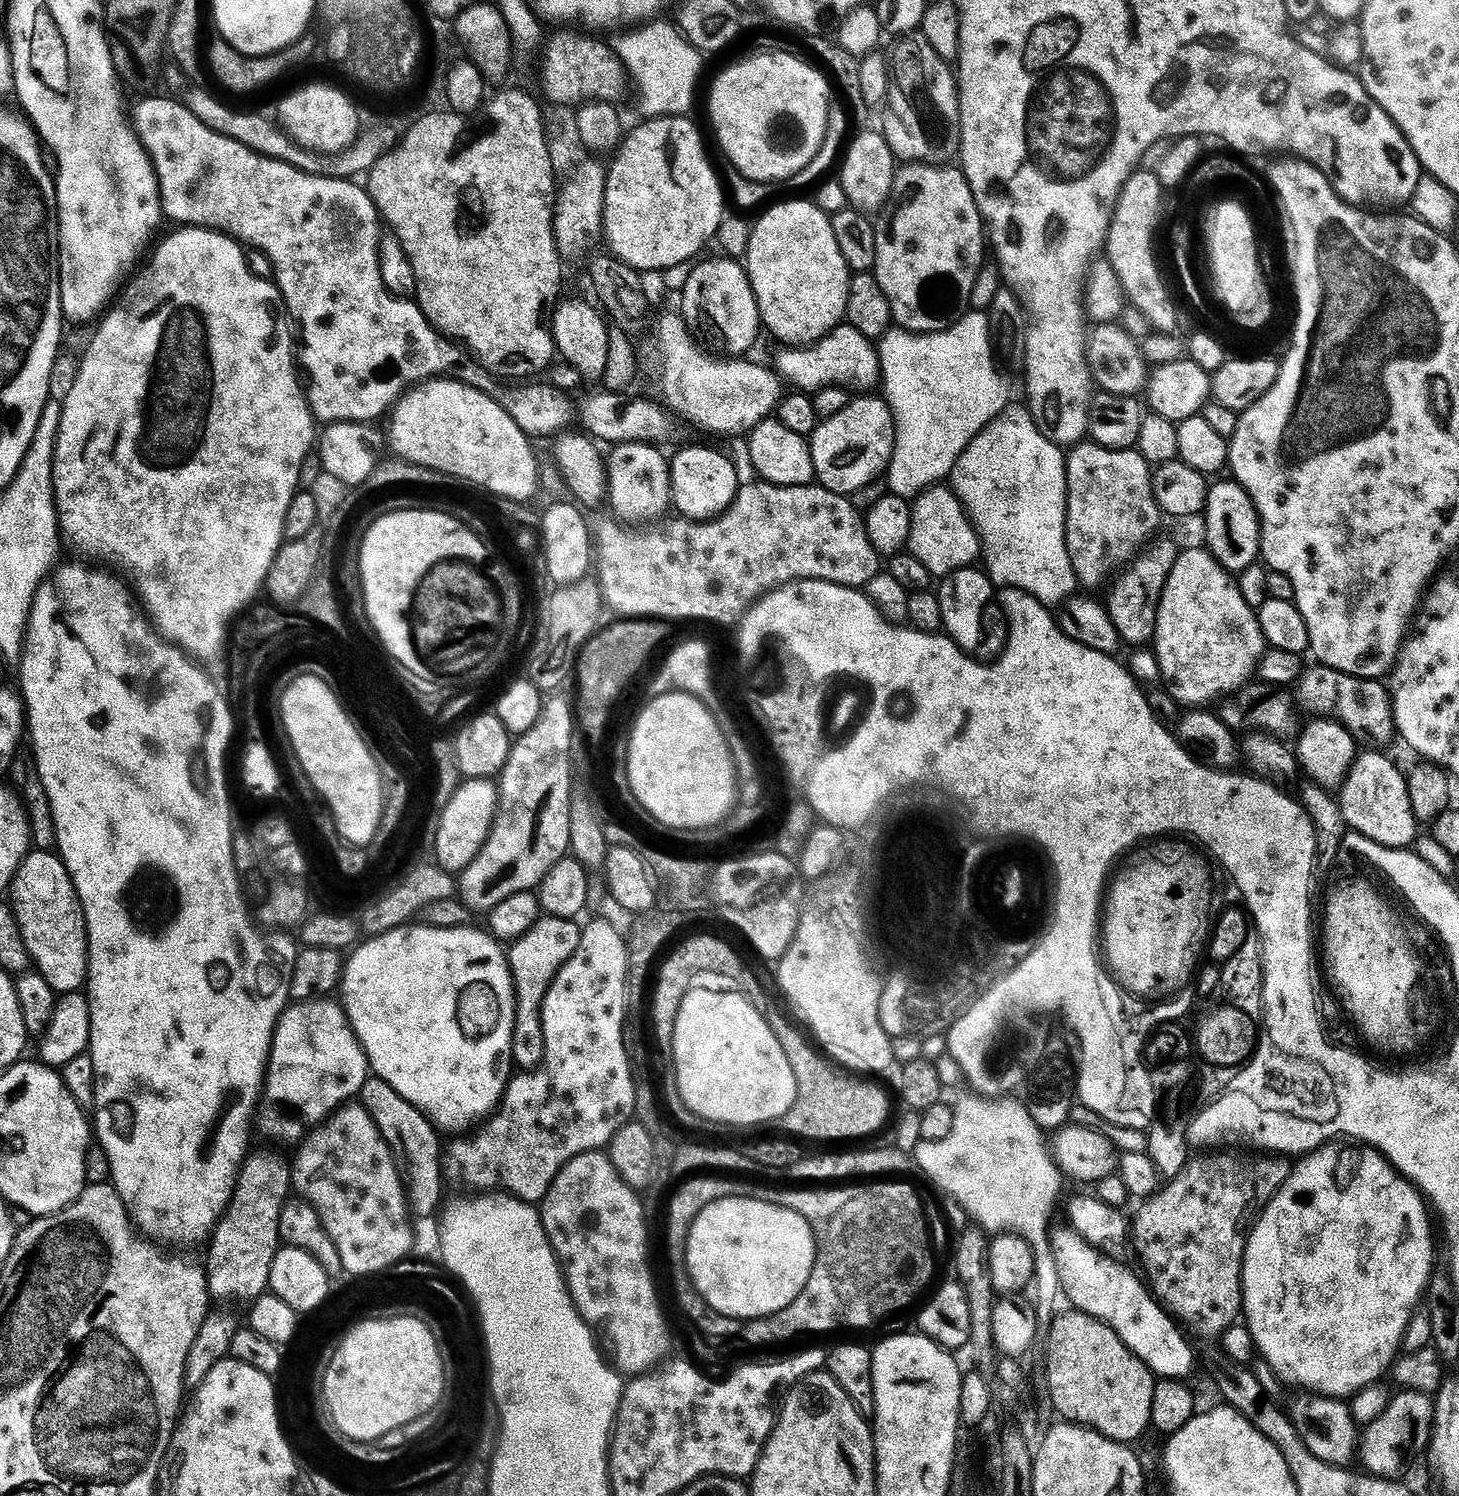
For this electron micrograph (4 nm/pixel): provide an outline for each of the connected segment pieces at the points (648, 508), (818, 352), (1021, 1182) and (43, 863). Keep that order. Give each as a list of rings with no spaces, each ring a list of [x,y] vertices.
[[[626,443],[615,445],[606,463],[608,465],[608,504],[613,512],[621,519],[621,523],[636,526],[638,522],[648,522],[660,517],[667,508],[671,507],[672,501],[672,471],[669,457],[660,452],[657,445],[644,443]]]
[[[845,322],[840,325],[828,336],[823,336],[817,344],[811,346],[796,346],[791,350],[784,350],[784,353],[777,358],[774,368],[777,373],[793,389],[799,390],[805,394],[815,394],[821,392],[823,388],[842,388],[851,390],[856,394],[868,394],[873,391],[872,387],[881,383],[880,374],[880,354],[877,345],[868,340],[858,330],[854,330],[852,325]]]
[[[969,1094],[964,1096],[960,1101],[954,1104],[955,1112],[953,1114],[953,1129],[946,1138],[941,1141],[928,1141],[925,1140],[914,1148],[914,1164],[917,1169],[921,1168],[938,1187],[941,1188],[945,1197],[952,1197],[956,1199],[961,1206],[963,1206],[968,1213],[969,1217],[977,1225],[980,1225],[988,1234],[1011,1234],[1013,1236],[1021,1236],[1023,1240],[1032,1247],[1032,1253],[1036,1259],[1036,1274],[1039,1277],[1038,1285],[1045,1292],[1046,1295],[1052,1296],[1055,1292],[1061,1291],[1060,1279],[1056,1277],[1056,1259],[1052,1253],[1053,1237],[1048,1236],[1048,1223],[1052,1220],[1052,1210],[1056,1206],[1056,1199],[1060,1196],[1060,1180],[1062,1181],[1062,1173],[1060,1167],[1056,1165],[1055,1159],[1050,1151],[1049,1141],[1046,1139],[1045,1133],[1034,1122],[1034,1118],[1030,1118],[1028,1113],[1027,1103],[1016,1100],[1014,1098],[989,1098],[979,1094]]]
[[[29,851],[22,866],[16,872],[15,892],[14,911],[28,953],[32,955],[35,971],[44,976],[46,982],[50,982],[50,986],[58,994],[81,991],[88,983],[88,924],[84,920],[84,908],[80,904],[72,875],[66,870],[63,860],[52,852]]]

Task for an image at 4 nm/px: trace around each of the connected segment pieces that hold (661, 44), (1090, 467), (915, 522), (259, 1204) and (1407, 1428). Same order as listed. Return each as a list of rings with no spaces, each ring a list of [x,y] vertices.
[[[648,22],[629,31],[615,45],[615,53],[627,69],[631,83],[640,91],[640,108],[648,118],[684,116],[692,108],[696,83],[700,80],[702,54],[685,40],[675,23]]]
[[[1081,442],[1075,445],[1067,453],[1067,465],[1066,546],[1070,562],[1074,566],[1081,589],[1100,588],[1109,579],[1108,584],[1125,566],[1131,565],[1141,555],[1143,544],[1160,528],[1162,513],[1152,485],[1154,468],[1139,450],[1119,452],[1103,448],[1095,442]]]
[[[937,486],[929,488],[928,491],[917,496],[912,504],[912,521],[910,522],[910,538],[908,539],[907,551],[914,558],[926,566],[934,578],[953,576],[958,570],[973,567],[981,559],[982,549],[980,547],[980,535],[976,533],[976,528],[968,517],[959,498],[956,497],[951,487]]]
[[[256,1149],[244,1161],[240,1169],[236,1190],[227,1212],[213,1229],[208,1250],[208,1258],[204,1262],[205,1275],[208,1277],[209,1295],[213,1298],[238,1298],[251,1302],[265,1295],[269,1289],[270,1269],[277,1250],[282,1246],[280,1238],[281,1214],[292,1194],[291,1163],[285,1161],[272,1150]]]
[[[1403,1389],[1398,1394],[1395,1393],[1384,1413],[1374,1422],[1365,1427],[1360,1440],[1360,1460],[1366,1466],[1365,1471],[1380,1479],[1397,1479],[1402,1470],[1402,1448],[1406,1447],[1414,1438],[1418,1428],[1420,1437],[1427,1439],[1431,1433],[1434,1422],[1434,1400],[1429,1393],[1416,1391],[1414,1389]]]

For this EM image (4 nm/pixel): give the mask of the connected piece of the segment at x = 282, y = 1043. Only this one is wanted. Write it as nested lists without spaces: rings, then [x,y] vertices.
[[[315,998],[293,1003],[276,1023],[262,1104],[268,1107],[269,1130],[281,1128],[295,1142],[303,1141],[309,1130],[355,1101],[370,1077],[368,1055],[352,1029],[343,1003],[332,1000]]]

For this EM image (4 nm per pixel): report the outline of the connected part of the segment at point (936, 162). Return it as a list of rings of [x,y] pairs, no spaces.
[[[904,38],[899,41],[900,44],[897,46],[893,52],[890,52],[890,68],[900,68],[900,72],[891,72],[892,77],[890,78],[890,86],[888,87],[888,98],[886,101],[887,107],[892,107],[892,112],[896,115],[896,120],[900,125],[897,126],[896,140],[891,141],[891,146],[893,152],[899,154],[905,161],[916,162],[920,161],[925,164],[930,164],[933,166],[944,166],[949,163],[948,160],[957,155],[960,151],[960,90],[958,87],[957,77],[954,75],[953,69],[952,72],[950,69],[949,61],[943,60],[941,56],[934,50],[934,46],[930,46],[930,42],[926,42],[923,38]]]

